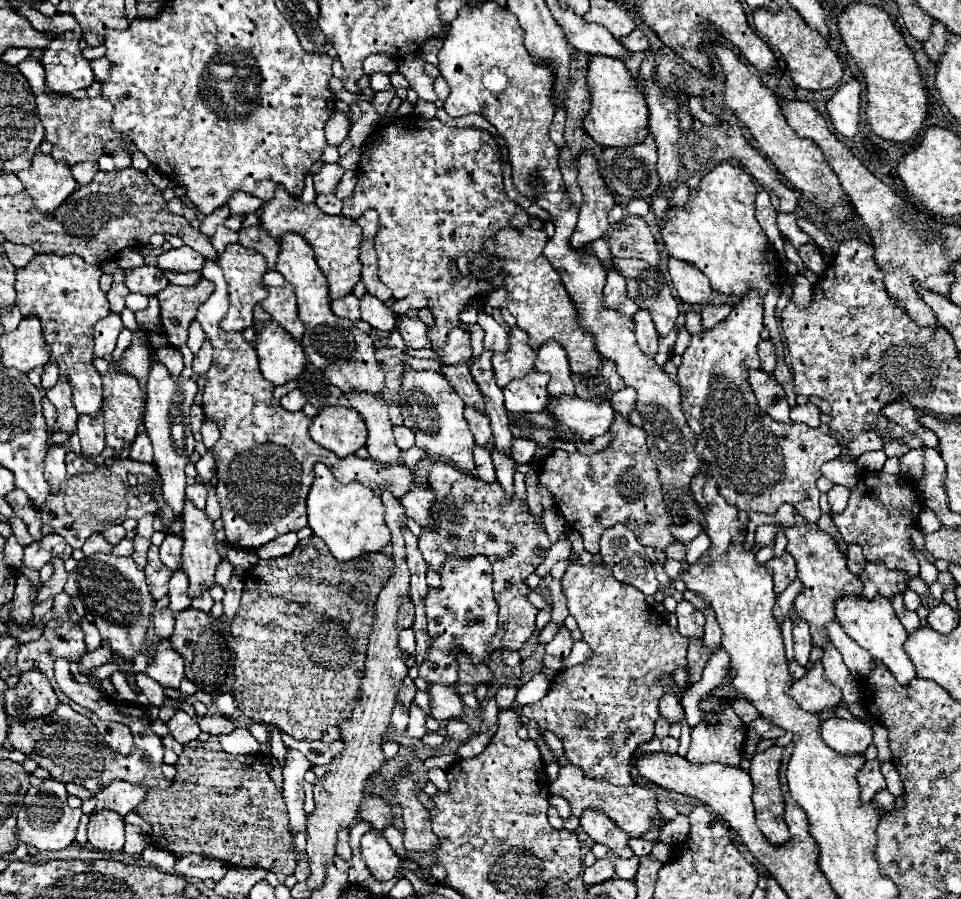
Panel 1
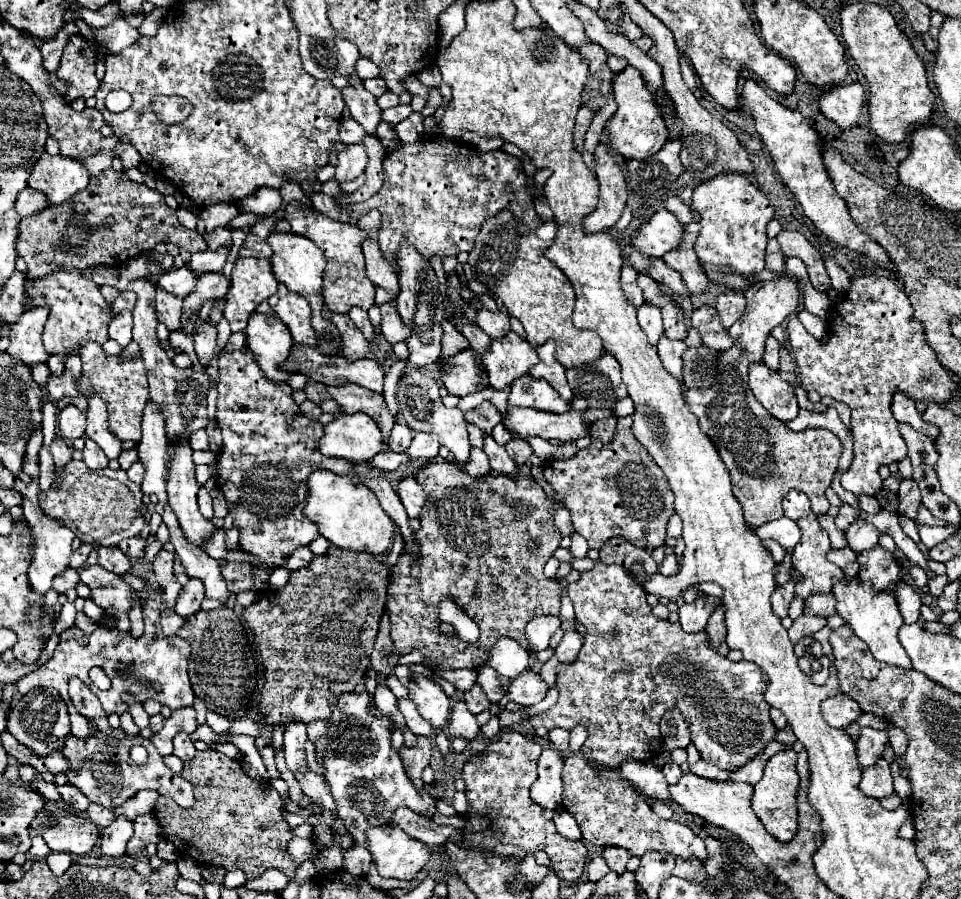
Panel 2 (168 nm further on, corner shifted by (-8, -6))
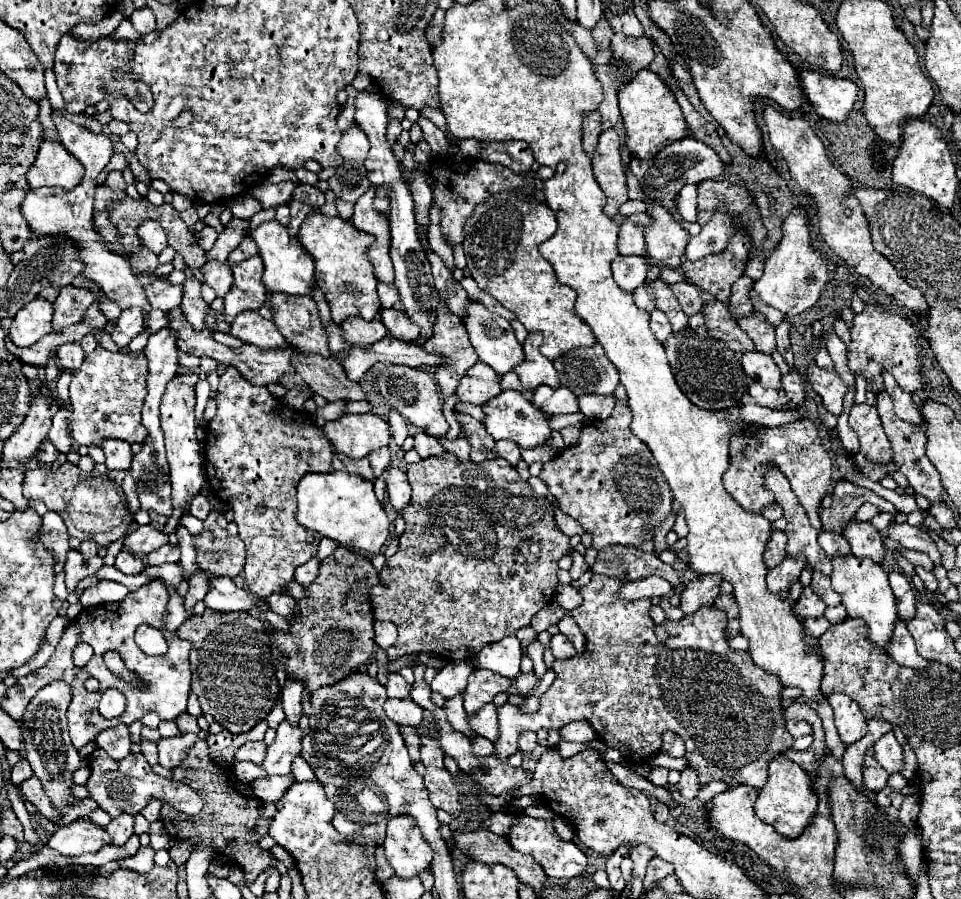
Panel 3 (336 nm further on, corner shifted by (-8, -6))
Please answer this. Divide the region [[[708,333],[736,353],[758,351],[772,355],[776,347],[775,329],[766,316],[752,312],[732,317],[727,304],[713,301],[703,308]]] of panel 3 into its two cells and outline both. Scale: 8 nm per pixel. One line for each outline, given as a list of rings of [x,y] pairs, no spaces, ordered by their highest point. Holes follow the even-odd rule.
[[[718,301],[706,303],[703,313],[708,333],[714,339],[724,342],[727,348],[739,354],[755,350],[754,342],[732,317],[727,304]]]
[[[753,311],[746,316],[735,317],[735,320],[752,339],[756,351],[772,355],[777,350],[774,326],[766,320],[764,314]]]

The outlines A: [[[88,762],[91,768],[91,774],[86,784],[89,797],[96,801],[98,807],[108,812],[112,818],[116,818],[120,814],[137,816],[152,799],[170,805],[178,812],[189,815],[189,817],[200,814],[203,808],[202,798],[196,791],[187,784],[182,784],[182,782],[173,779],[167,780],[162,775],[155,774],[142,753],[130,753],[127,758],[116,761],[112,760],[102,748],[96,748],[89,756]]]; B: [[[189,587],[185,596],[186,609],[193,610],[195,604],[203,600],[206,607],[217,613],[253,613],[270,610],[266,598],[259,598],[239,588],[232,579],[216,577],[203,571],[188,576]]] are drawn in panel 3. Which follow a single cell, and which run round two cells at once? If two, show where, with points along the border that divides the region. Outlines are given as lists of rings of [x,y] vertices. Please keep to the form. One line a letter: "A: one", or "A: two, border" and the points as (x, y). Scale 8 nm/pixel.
A: one
B: two, border (207, 574), (210, 580), (210, 588), (203, 599)

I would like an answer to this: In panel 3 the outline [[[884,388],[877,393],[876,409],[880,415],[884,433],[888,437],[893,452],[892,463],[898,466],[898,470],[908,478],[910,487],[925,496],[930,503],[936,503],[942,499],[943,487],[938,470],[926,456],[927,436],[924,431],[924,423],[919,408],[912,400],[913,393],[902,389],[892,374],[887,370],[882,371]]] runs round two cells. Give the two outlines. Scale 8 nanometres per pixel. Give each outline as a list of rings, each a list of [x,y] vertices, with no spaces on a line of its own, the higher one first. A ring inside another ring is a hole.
[[[887,370],[882,371],[884,381],[884,391],[888,392],[894,403],[894,411],[904,422],[909,422],[912,425],[924,426],[922,415],[919,408],[912,400],[913,393],[906,392],[902,389],[892,374]]]
[[[884,389],[877,393],[877,399],[878,404],[876,405],[876,409],[880,415],[884,433],[886,433],[888,441],[890,441],[891,450],[893,452],[892,463],[896,464],[898,470],[908,478],[907,481],[916,494],[925,496],[930,503],[940,501],[942,499],[943,487],[938,470],[934,468],[934,465],[932,465],[932,462],[930,462],[926,456],[927,436],[923,426],[912,425],[900,419],[894,411],[892,397],[888,392],[885,392]]]

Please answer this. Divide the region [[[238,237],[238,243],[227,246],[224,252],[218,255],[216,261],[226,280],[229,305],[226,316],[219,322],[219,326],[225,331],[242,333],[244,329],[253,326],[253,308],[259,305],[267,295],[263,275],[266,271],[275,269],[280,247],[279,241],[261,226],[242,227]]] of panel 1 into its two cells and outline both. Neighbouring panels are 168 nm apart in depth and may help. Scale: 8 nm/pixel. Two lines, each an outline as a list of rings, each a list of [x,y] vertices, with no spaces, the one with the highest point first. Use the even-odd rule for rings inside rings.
[[[261,226],[241,228],[238,232],[238,243],[246,248],[251,248],[264,257],[269,270],[275,269],[279,256],[279,241],[275,240],[269,232]]]
[[[239,243],[227,246],[224,252],[218,255],[216,261],[226,280],[229,305],[226,316],[219,322],[219,326],[225,331],[242,333],[244,329],[253,326],[253,308],[257,304],[259,305],[267,295],[263,284],[263,275],[266,271],[269,271],[269,268],[266,260],[260,253],[253,251],[251,248],[246,248]]]

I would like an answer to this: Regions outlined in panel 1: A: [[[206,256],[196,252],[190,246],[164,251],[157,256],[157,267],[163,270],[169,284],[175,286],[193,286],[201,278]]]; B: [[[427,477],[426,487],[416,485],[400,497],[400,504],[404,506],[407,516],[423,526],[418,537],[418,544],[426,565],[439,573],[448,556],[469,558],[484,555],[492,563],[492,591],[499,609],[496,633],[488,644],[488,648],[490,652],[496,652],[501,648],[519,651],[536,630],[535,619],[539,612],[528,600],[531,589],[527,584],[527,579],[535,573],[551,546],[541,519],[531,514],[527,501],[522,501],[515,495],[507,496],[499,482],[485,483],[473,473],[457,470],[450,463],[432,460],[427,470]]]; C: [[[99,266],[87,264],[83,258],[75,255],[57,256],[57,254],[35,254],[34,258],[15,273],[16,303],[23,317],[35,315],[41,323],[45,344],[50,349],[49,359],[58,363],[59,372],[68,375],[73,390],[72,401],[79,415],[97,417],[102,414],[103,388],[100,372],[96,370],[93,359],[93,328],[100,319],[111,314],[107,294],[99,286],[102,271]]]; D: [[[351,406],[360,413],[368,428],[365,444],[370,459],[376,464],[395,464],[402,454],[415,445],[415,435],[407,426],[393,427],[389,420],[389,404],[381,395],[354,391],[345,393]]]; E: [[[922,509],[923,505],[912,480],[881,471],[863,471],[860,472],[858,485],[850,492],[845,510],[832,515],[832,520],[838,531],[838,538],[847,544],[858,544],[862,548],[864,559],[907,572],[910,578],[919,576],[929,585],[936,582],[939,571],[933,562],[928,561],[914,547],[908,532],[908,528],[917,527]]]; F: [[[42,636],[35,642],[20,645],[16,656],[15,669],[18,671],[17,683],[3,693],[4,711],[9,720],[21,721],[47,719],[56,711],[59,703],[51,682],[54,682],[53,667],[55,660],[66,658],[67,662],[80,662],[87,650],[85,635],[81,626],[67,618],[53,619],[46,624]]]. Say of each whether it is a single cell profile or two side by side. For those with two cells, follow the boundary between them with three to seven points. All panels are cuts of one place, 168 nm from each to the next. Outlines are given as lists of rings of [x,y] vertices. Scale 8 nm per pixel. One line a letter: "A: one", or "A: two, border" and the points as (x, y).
A: two, border (163, 271), (198, 271), (200, 273)
B: two, border (427, 485), (433, 493), (434, 499), (430, 509), (431, 523), (423, 527)
C: one
D: two, border (393, 427), (392, 434), (395, 444), (403, 452)
E: two, border (912, 544), (910, 551), (917, 560), (919, 575)
F: two, border (19, 673), (30, 668), (38, 668), (50, 682)

